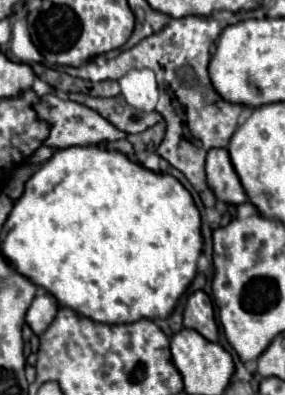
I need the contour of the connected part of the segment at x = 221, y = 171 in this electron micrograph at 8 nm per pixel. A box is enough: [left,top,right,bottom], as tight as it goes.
[206,149,248,205]

